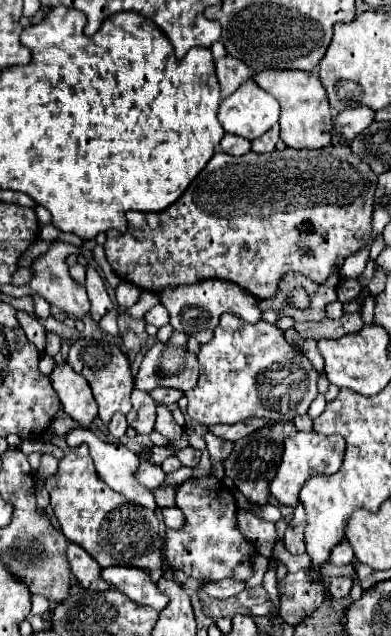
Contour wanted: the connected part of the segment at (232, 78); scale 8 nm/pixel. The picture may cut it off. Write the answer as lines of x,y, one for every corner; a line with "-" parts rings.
228,54
224,58
216,58
214,66
216,66
216,76
222,88
222,98
236,92
238,86
250,78
250,68
244,62
230,58

